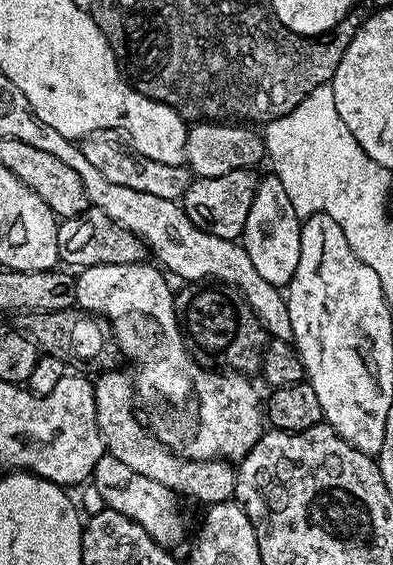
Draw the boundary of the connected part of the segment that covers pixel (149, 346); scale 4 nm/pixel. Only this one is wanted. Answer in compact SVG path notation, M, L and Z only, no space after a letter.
M148 261L122 265L94 265L83 268L75 276L75 280L76 303L80 310L90 311L96 317L103 317L112 328L119 354L123 358L125 355L136 366L134 391L139 402L141 399L148 406L147 422L152 434L158 441L162 441L162 445L169 447L176 455L192 460L239 461L250 453L250 449L254 449L254 445L266 430L262 395L260 399L247 374L225 373L220 369L207 371L196 364L195 357L188 352L189 344L178 318L177 296L174 291L172 295L171 289L168 288L169 280L159 266Z

